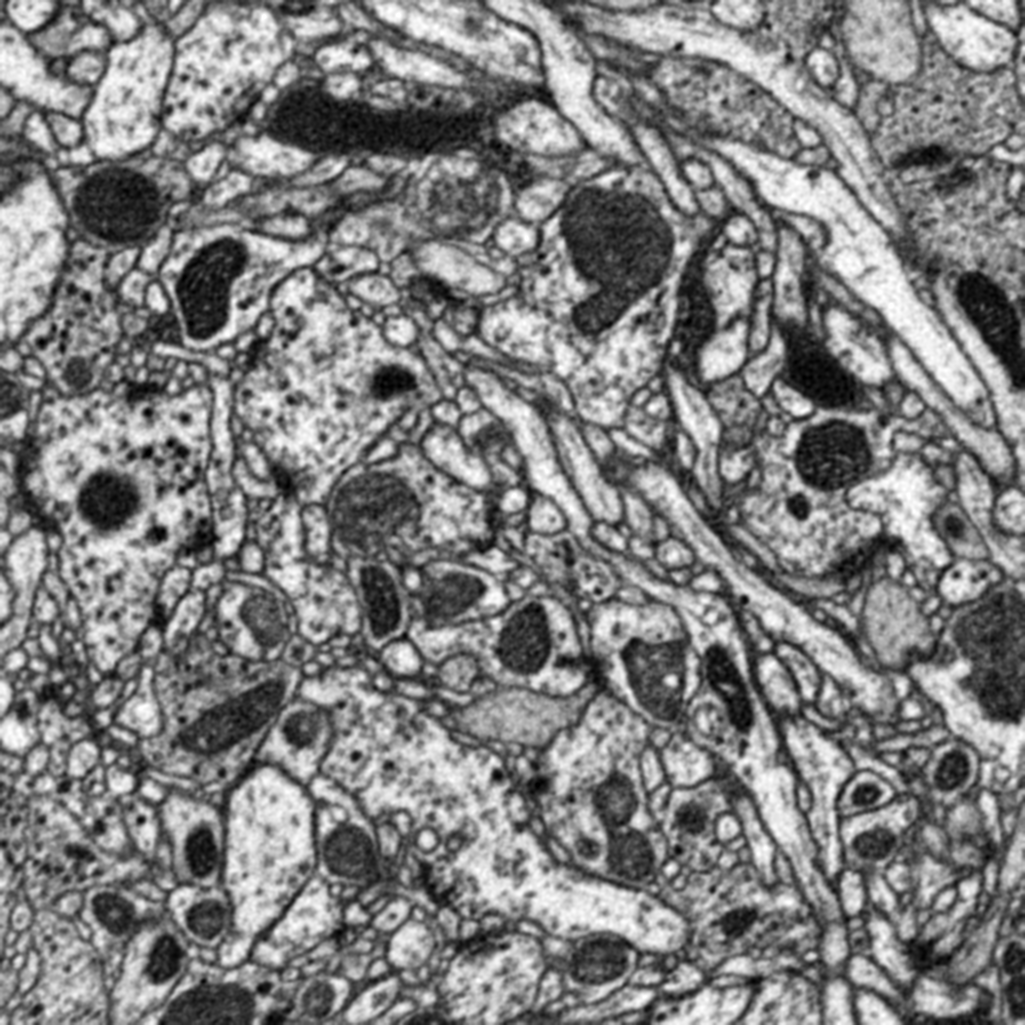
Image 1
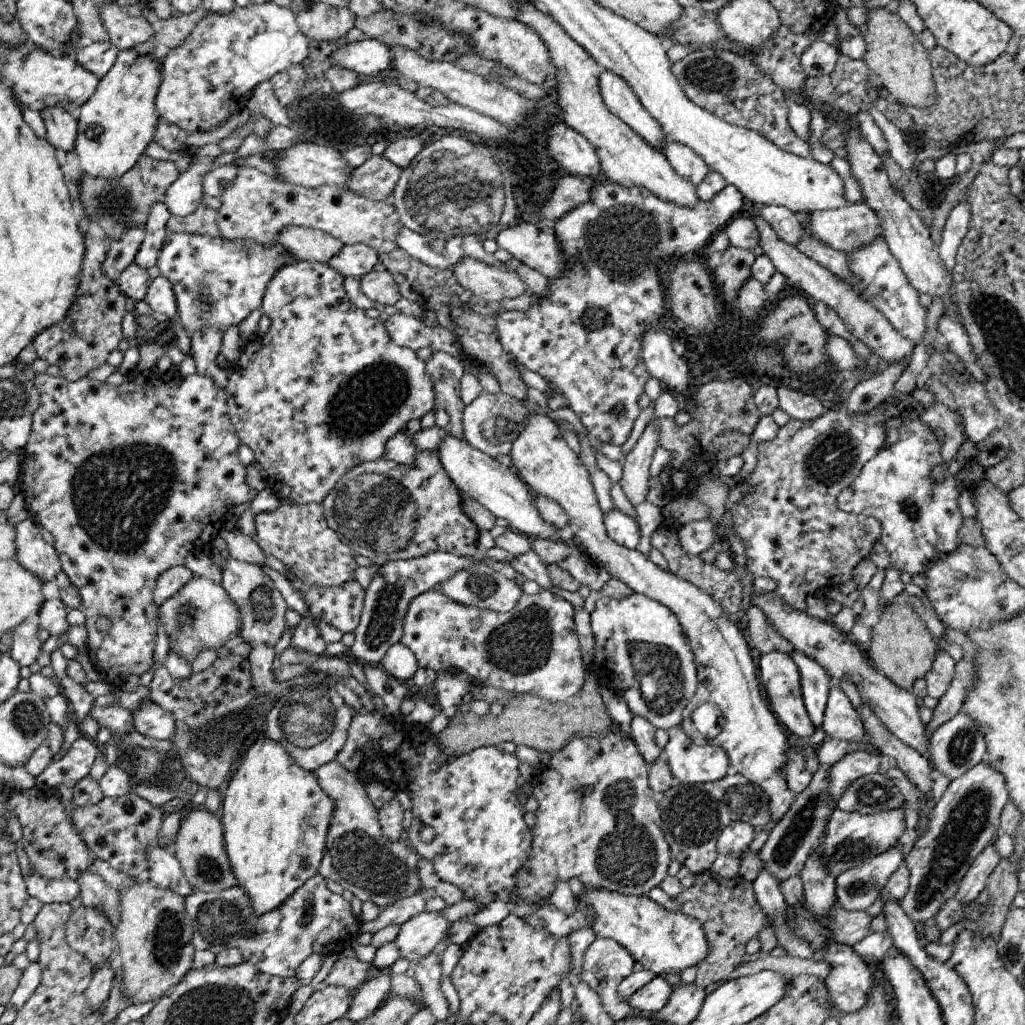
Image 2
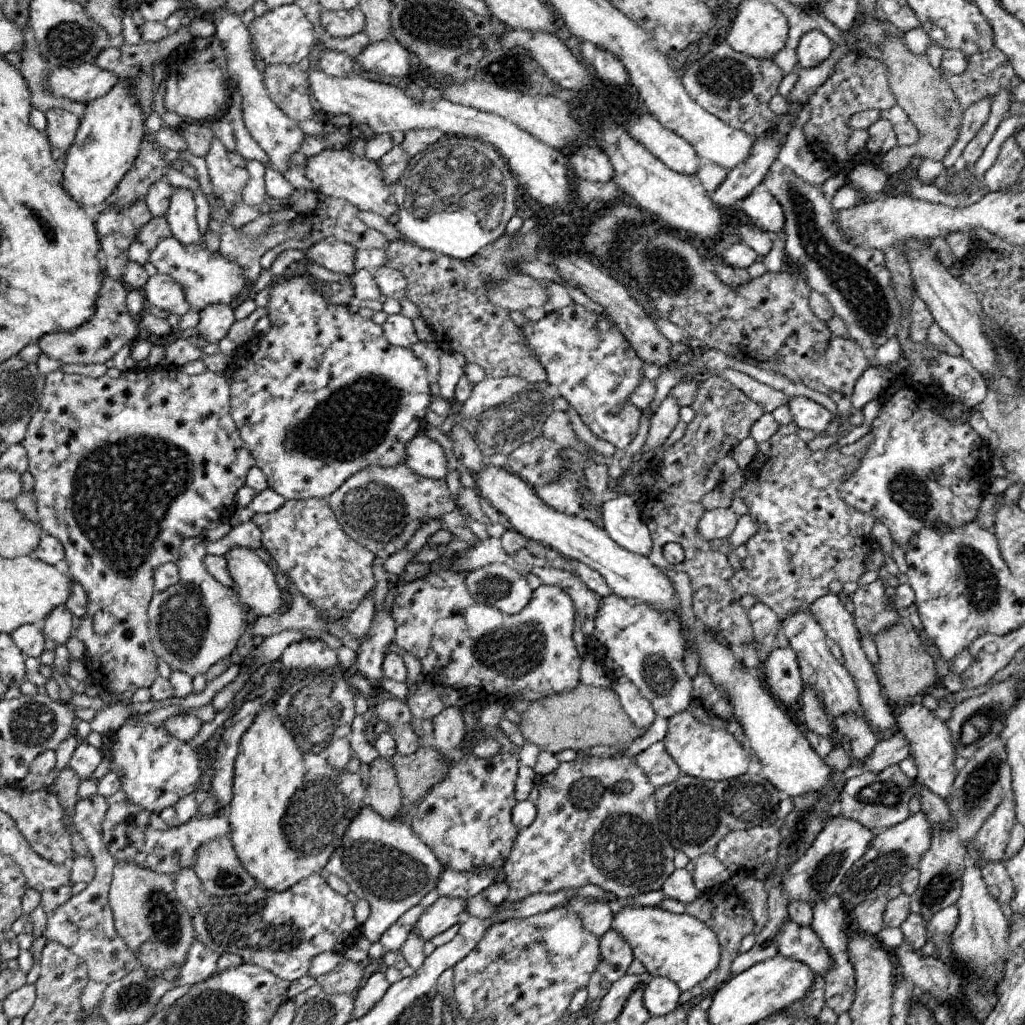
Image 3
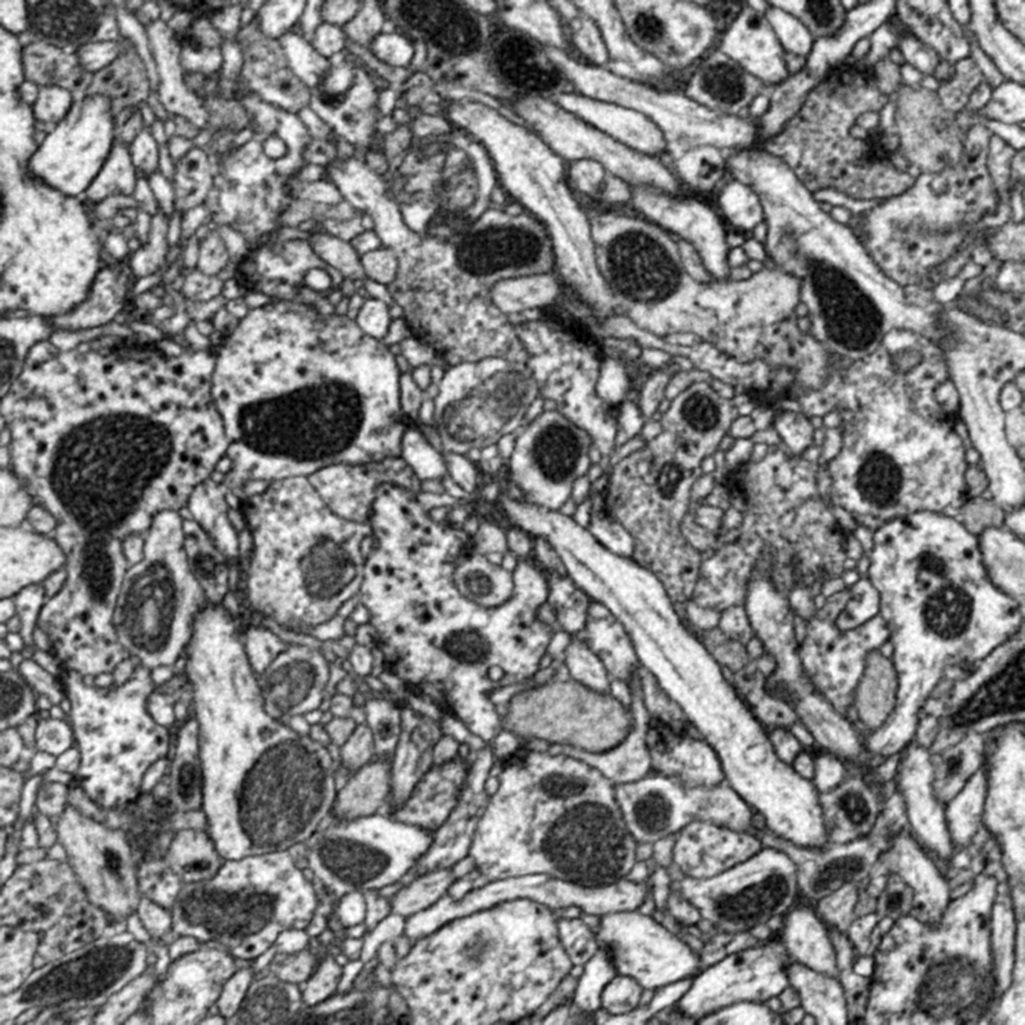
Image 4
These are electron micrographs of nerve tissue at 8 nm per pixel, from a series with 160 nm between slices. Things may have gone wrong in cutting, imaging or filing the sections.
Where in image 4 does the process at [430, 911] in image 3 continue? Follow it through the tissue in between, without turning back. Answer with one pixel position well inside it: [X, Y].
[420, 895]

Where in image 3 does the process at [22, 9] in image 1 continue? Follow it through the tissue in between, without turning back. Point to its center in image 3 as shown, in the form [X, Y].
[64, 35]

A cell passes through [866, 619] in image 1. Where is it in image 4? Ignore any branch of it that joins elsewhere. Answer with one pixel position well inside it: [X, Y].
[875, 696]

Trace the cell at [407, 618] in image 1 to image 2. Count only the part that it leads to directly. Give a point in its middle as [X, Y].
[387, 600]

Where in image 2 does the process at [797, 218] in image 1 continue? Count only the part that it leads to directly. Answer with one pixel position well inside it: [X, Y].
[848, 229]

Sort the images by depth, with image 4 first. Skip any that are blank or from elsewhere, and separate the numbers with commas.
4, 3, 2, 1

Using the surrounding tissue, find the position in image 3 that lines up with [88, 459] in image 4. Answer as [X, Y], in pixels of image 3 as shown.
[114, 482]

